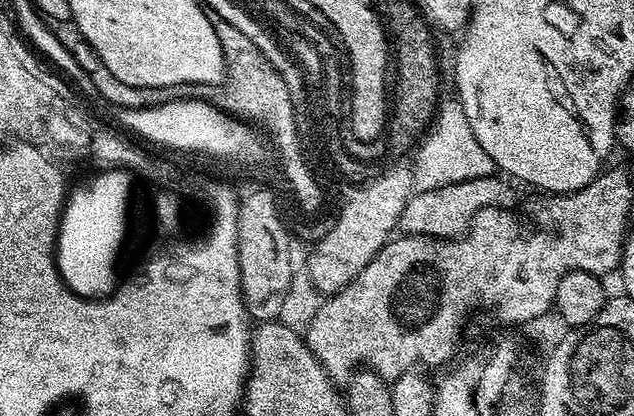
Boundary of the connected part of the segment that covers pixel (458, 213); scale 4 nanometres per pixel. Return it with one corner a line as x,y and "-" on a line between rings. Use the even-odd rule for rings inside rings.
494,174
489,177
462,181
461,184
445,185
429,192
414,193
407,200
399,217
398,229
407,236
454,238
464,235
479,210
485,207
510,207
515,196
515,185
510,179

